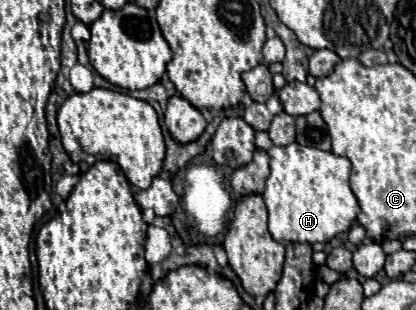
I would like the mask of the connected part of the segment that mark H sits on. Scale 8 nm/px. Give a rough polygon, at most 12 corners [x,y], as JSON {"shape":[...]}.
{"shape":[[272,146],[276,242],[326,242],[360,212],[350,160]]}

